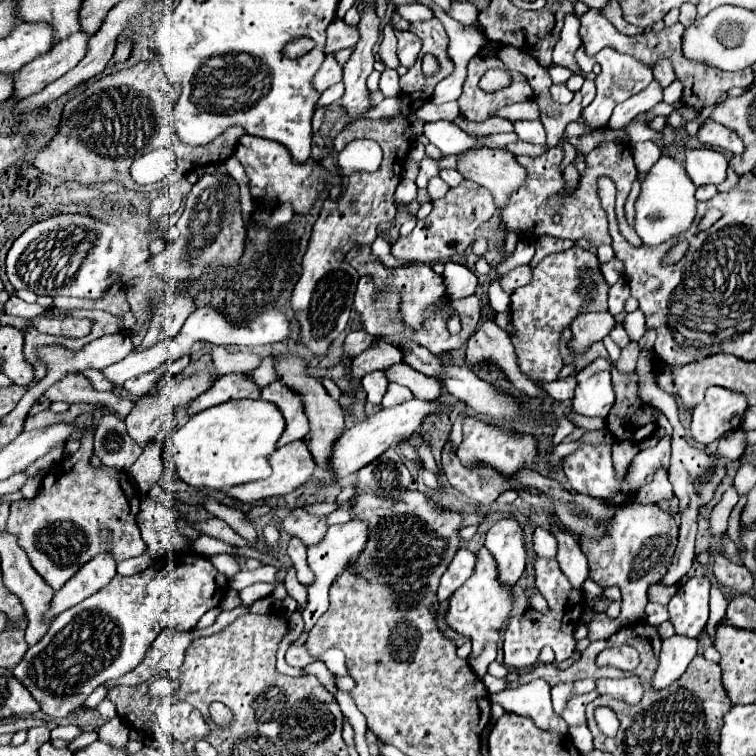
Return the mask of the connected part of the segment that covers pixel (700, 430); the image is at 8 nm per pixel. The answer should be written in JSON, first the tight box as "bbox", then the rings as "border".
{"bbox":[690,387,748,443],"border":[[[710,387],[700,405],[692,409],[690,433],[698,443],[718,441],[726,431],[740,427],[740,417],[748,407],[744,393],[732,393],[724,387]]]}

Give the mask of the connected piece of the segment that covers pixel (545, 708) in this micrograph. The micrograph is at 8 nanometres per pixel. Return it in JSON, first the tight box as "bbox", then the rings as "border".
{"bbox":[492,679,568,737],"border":[[[534,679],[516,689],[496,693],[492,695],[492,701],[502,705],[510,713],[530,717],[536,723],[536,727],[544,731],[552,731],[560,737],[568,735],[566,721],[552,709],[550,685],[544,679]]]}

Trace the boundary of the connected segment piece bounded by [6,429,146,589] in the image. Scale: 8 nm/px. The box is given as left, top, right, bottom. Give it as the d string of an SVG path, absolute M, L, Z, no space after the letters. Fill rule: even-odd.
M88 429L82 435L82 447L74 455L62 459L58 465L54 465L44 475L40 491L38 491L36 497L20 499L20 501L14 501L10 505L10 517L8 517L8 523L6 523L8 533L16 535L18 545L26 551L32 567L54 589L60 589L84 563L88 563L100 551L110 551L118 563L124 561L124 559L130 559L130 557L138 557L146 551L146 543L142 541L140 529L138 529L138 523L136 523L138 503L140 503L138 489L130 483L128 475L124 475L118 469L110 469L110 467L92 469L88 465L90 455L92 455L92 431ZM102 527L114 531L114 543L112 545L104 545L100 541L98 529L102 529Z

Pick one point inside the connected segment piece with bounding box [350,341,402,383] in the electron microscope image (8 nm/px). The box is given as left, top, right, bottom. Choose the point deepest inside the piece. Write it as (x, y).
(381, 355)

